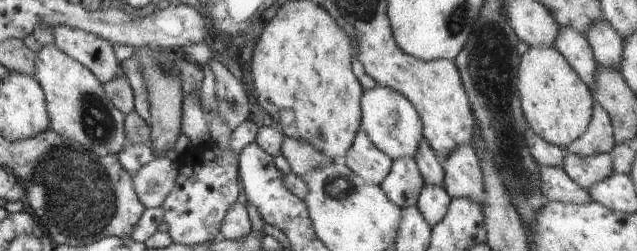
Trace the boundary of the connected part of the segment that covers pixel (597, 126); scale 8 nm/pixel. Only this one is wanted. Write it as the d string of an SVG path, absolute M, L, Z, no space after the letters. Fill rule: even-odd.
M595 102L592 120L590 120L586 132L567 146L567 149L576 156L594 156L595 154L609 154L615 144L609 114L600 106L600 103Z

